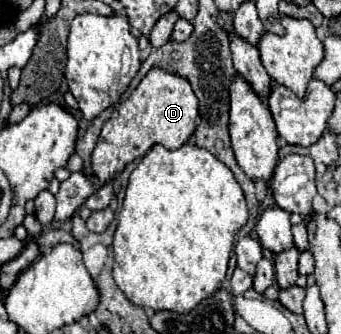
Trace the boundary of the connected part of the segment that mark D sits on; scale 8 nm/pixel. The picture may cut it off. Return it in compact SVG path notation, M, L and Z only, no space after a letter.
M151 68L131 96L119 104L117 114L105 122L93 150L95 176L101 182L107 182L129 162L147 154L147 150L151 150L155 144L163 144L167 150L177 150L195 132L197 116L199 102L189 80L163 68Z

